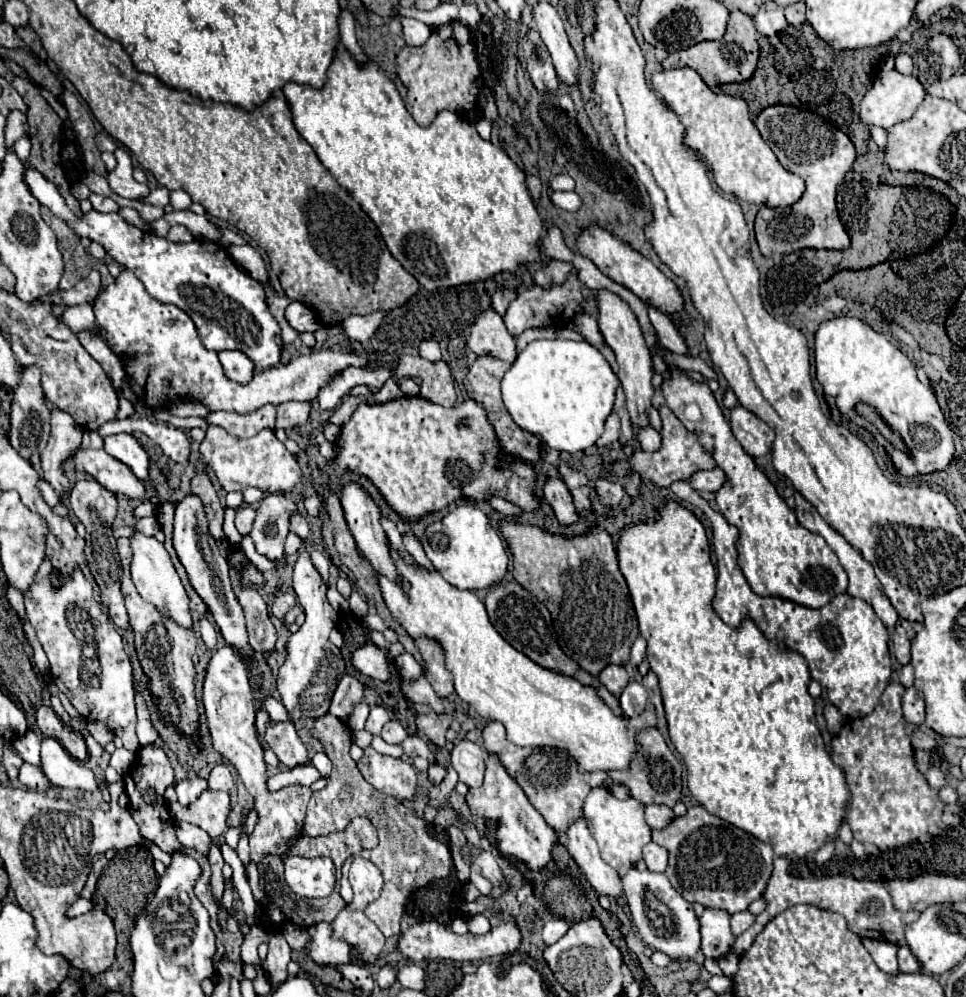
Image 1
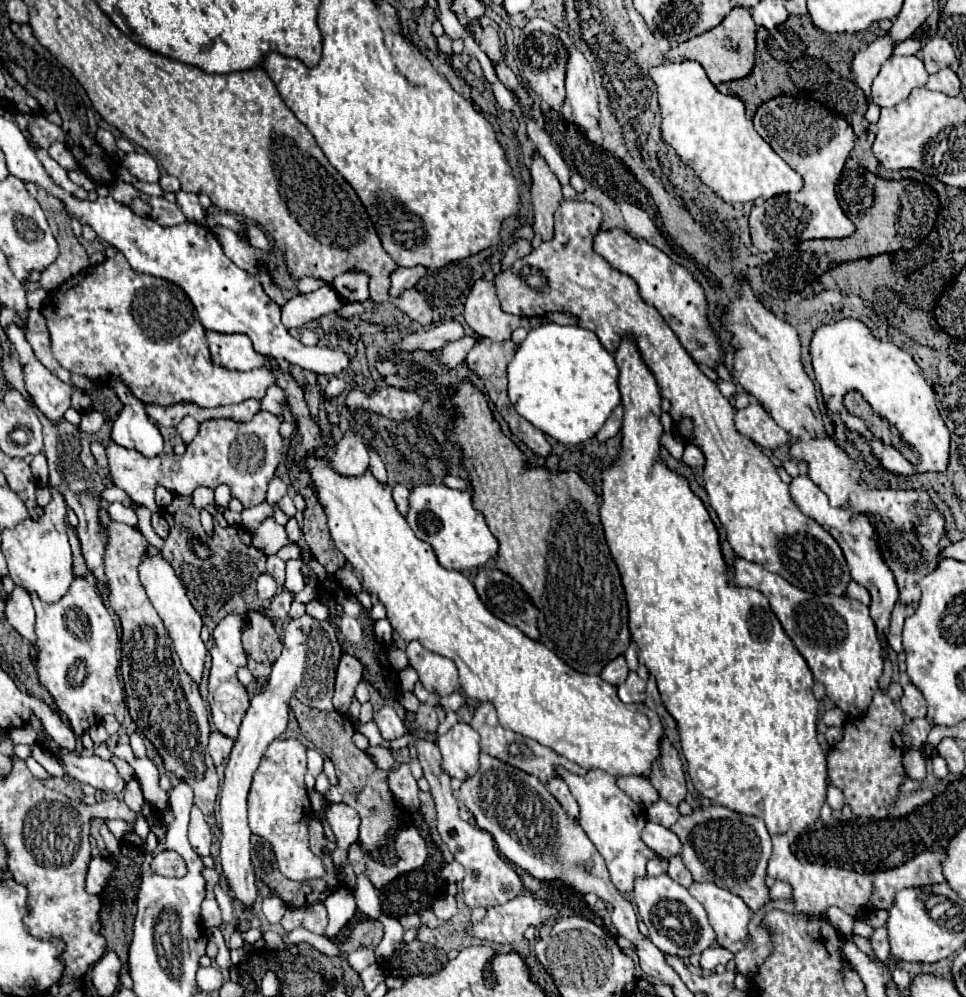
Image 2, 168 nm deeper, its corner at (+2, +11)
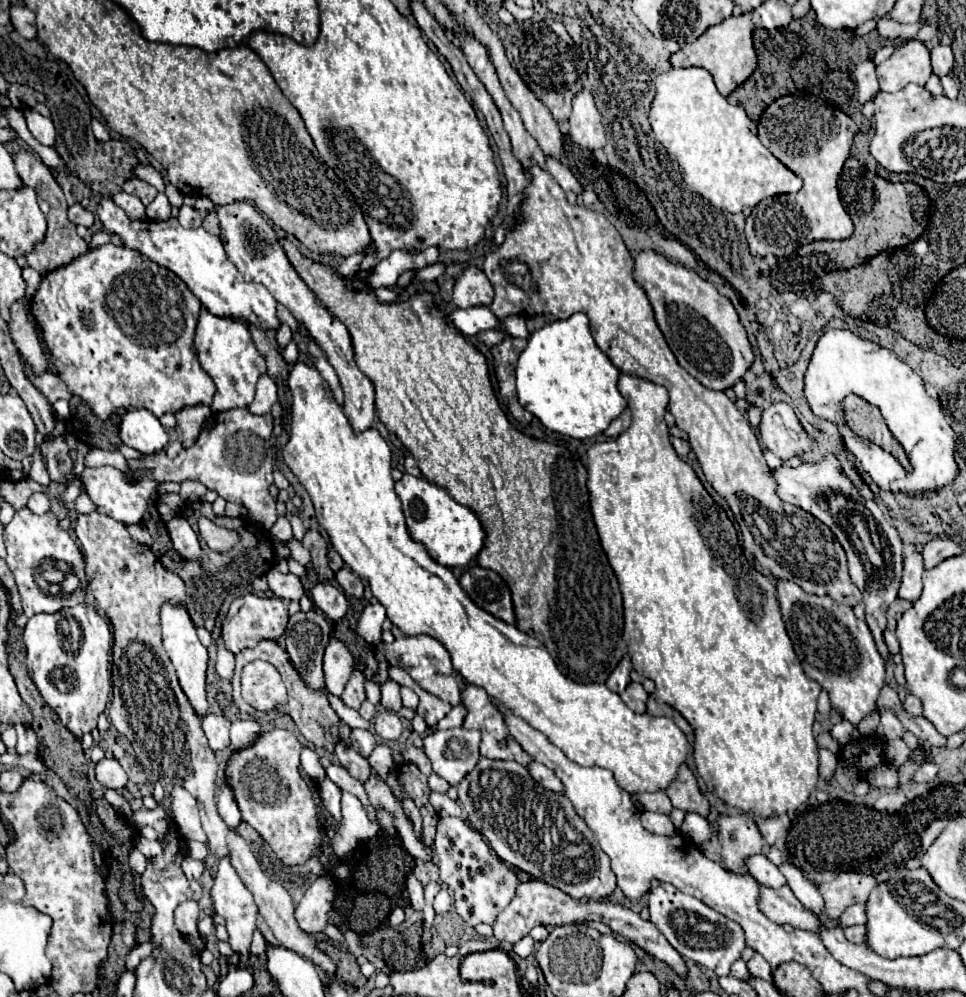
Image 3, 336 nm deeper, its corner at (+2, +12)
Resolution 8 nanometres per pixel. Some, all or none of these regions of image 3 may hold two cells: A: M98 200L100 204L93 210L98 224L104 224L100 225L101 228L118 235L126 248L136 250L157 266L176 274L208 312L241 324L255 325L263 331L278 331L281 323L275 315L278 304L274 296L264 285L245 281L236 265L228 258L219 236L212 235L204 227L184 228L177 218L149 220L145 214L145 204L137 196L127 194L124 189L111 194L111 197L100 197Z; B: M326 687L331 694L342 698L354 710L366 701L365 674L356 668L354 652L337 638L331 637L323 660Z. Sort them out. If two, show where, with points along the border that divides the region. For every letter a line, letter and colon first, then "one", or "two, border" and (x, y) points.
A: two, border (111, 197), (129, 217), (146, 219)
B: two, border (356, 668), (351, 673), (341, 694), (338, 696)

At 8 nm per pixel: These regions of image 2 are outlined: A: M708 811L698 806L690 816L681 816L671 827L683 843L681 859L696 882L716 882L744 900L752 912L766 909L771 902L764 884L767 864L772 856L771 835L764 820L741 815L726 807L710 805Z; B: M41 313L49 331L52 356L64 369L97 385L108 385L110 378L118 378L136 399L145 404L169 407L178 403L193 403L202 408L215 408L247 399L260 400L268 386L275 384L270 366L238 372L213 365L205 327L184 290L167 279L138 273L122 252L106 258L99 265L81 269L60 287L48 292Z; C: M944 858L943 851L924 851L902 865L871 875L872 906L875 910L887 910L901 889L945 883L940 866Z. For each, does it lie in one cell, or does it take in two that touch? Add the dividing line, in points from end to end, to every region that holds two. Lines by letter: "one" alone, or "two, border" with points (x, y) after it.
A: one
B: one
C: one

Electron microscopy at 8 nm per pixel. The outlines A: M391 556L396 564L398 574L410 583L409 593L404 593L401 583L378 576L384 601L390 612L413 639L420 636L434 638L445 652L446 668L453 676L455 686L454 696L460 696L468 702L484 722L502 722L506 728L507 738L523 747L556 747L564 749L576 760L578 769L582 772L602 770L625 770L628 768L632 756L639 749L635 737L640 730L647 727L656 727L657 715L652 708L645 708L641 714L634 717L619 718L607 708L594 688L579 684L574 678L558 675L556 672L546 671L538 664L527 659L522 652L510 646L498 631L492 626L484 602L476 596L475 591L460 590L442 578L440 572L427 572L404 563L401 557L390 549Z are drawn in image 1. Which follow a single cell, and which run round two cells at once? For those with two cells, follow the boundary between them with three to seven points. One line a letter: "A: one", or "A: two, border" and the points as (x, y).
A: one

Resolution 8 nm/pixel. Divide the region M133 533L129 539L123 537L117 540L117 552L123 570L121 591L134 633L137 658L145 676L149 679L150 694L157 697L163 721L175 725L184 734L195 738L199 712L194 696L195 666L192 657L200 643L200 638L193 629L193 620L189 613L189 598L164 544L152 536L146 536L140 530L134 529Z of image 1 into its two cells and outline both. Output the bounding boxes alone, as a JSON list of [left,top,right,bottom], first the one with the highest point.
[[129,529,193,629],[117,537,200,738]]

